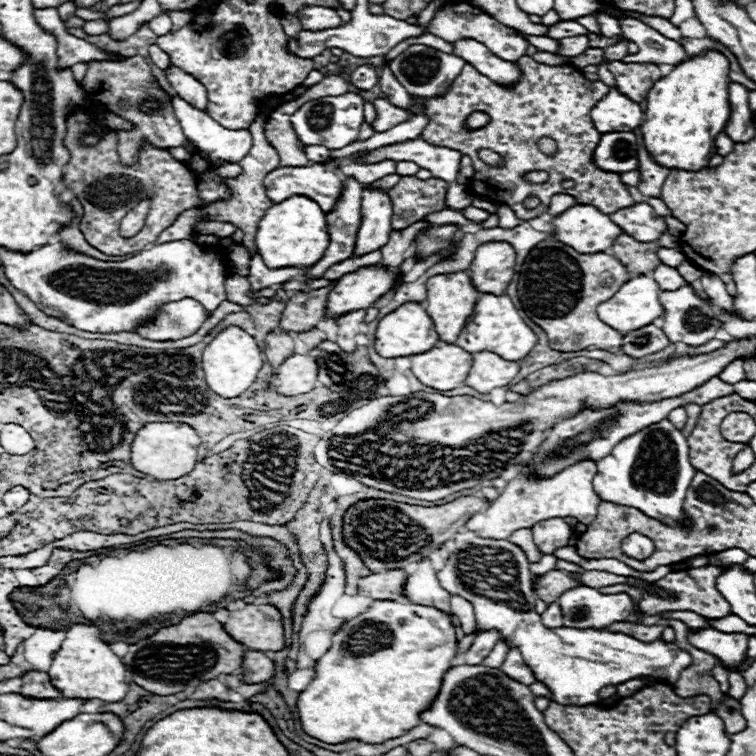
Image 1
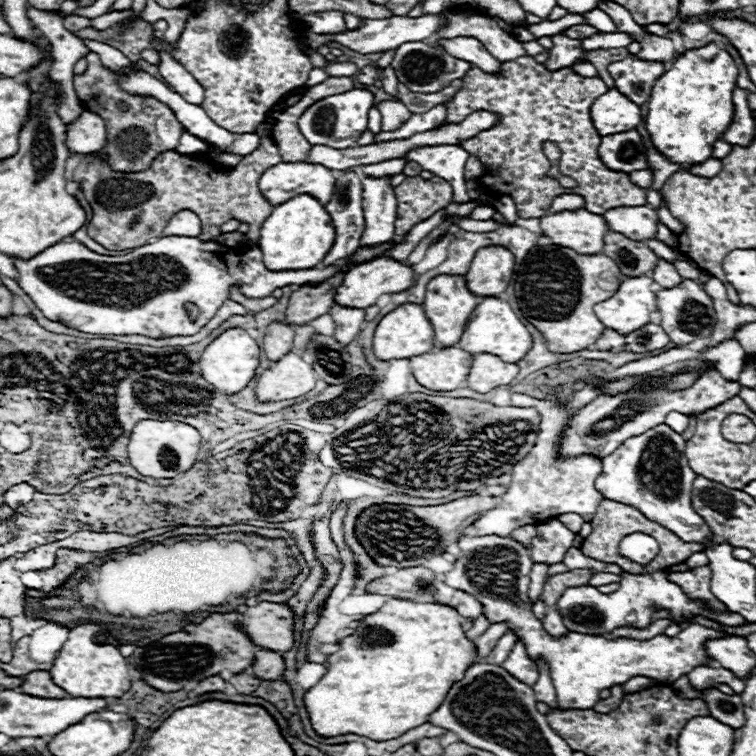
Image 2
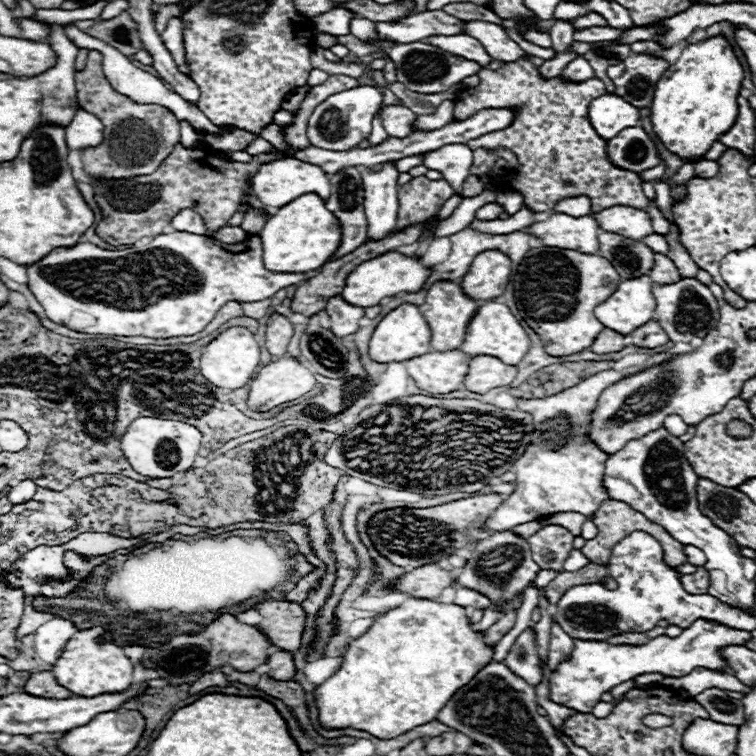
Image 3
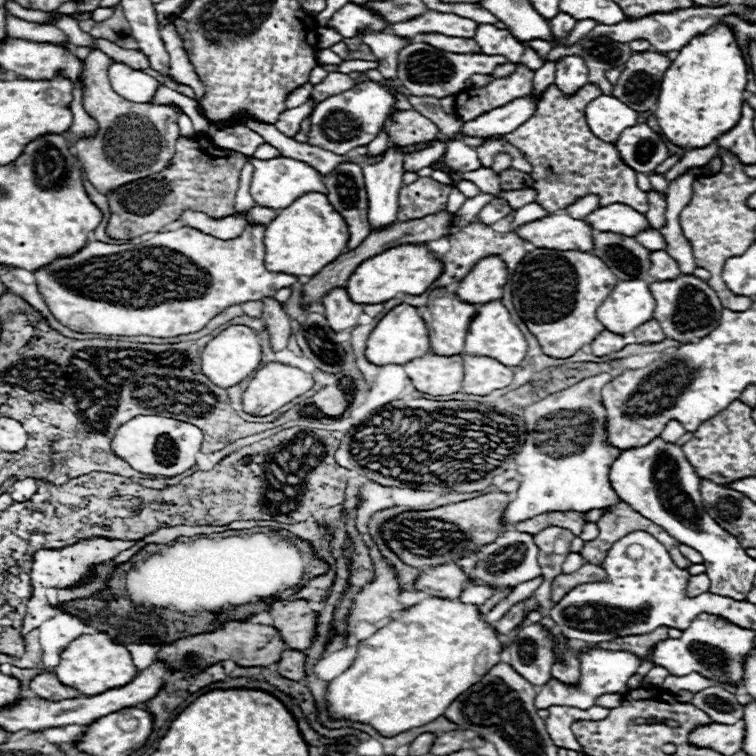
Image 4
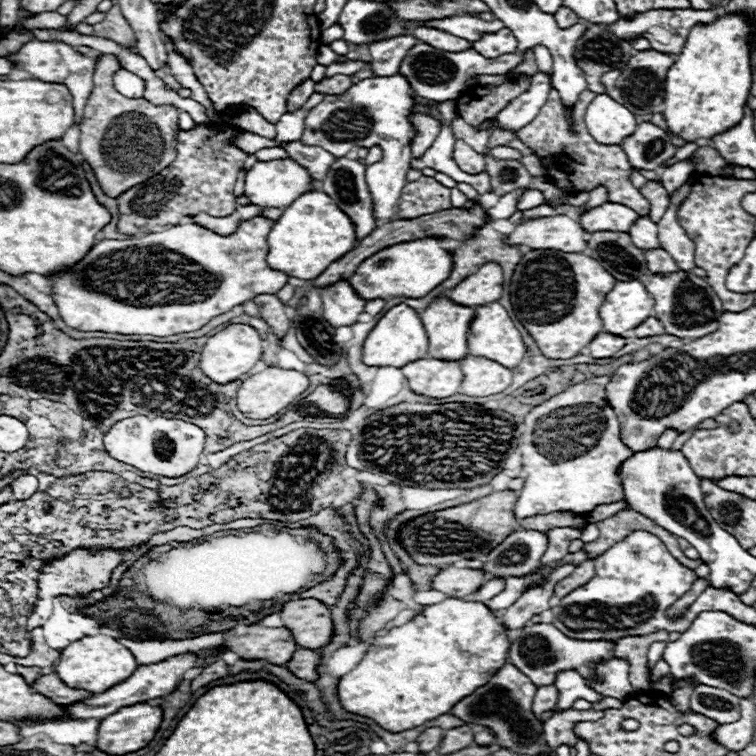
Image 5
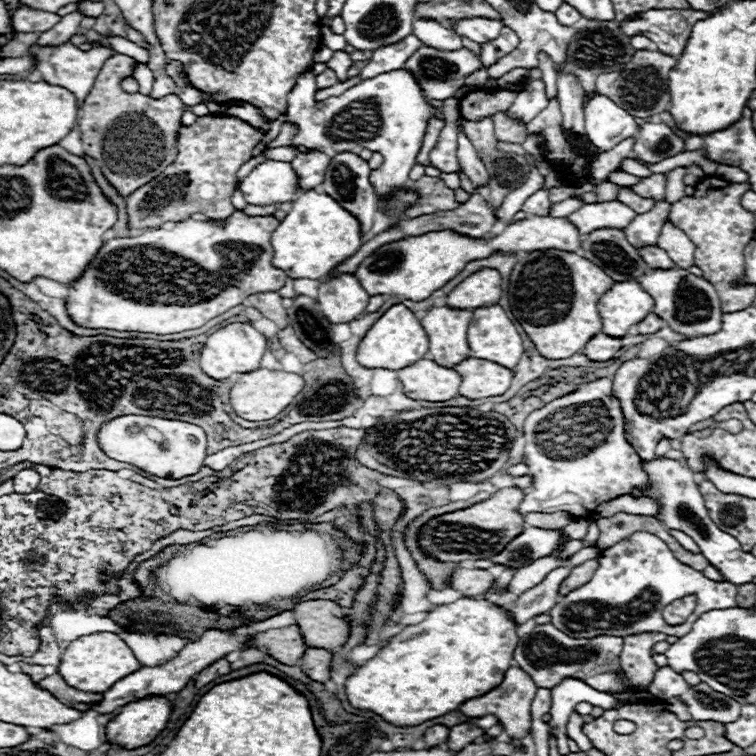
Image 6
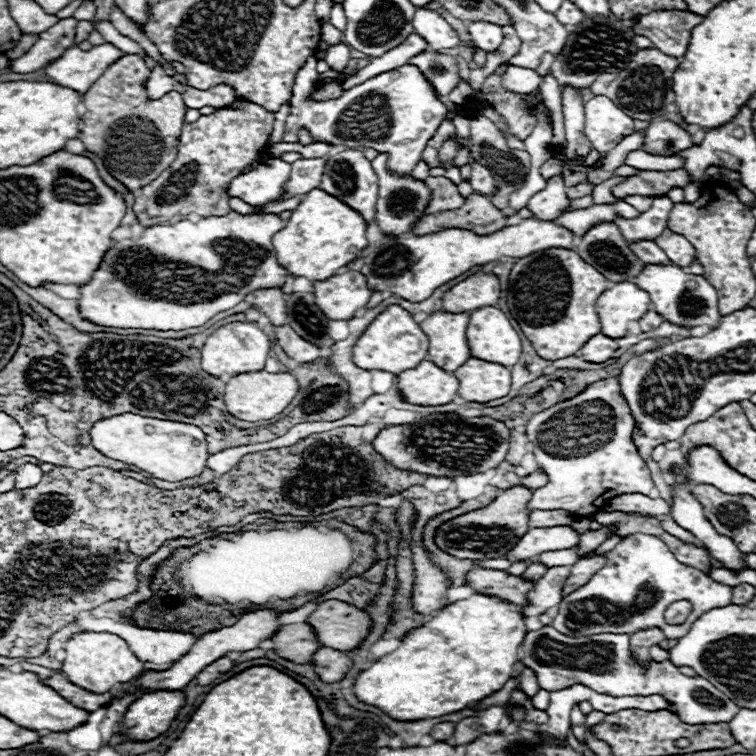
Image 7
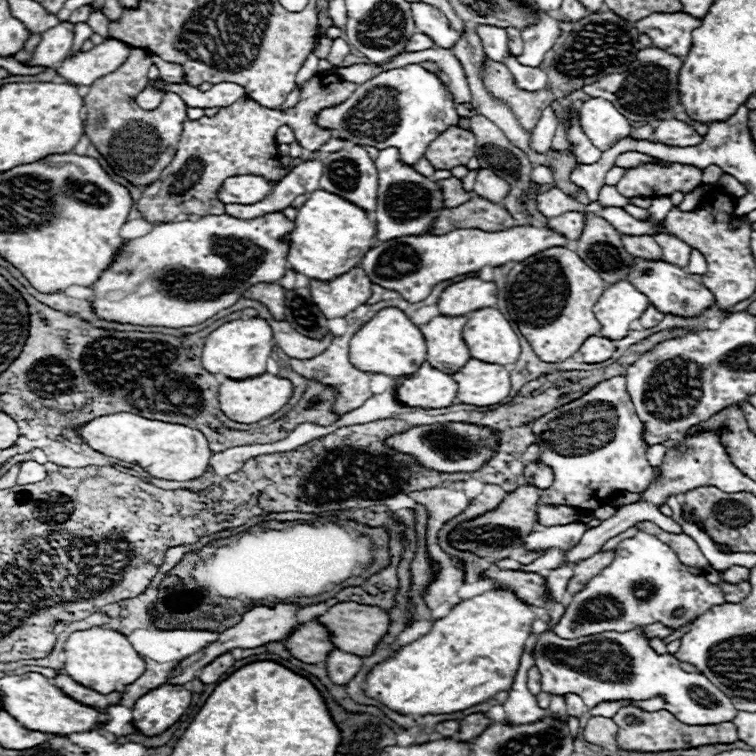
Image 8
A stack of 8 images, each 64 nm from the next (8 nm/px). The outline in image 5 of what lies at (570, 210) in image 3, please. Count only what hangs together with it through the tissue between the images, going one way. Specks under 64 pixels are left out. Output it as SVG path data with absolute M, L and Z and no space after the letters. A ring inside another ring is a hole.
M598 186L598 188L594 188L594 190L590 192L590 200L588 200L588 204L586 204L586 206L580 206L576 212L582 212L584 208L600 206L600 204L604 204L604 202L608 202L608 190L606 190L604 186ZM590 202L592 202L592 204L590 204Z

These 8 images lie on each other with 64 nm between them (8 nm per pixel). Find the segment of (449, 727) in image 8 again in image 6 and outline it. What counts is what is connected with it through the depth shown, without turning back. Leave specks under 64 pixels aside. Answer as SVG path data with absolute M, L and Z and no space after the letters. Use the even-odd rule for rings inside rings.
M438 724L438 726L432 726L432 728L428 728L428 730L426 730L426 734L424 734L424 738L426 738L426 744L428 744L428 748L444 744L444 742L448 740L448 734L450 734L450 728L448 728L448 726L442 726L442 724Z

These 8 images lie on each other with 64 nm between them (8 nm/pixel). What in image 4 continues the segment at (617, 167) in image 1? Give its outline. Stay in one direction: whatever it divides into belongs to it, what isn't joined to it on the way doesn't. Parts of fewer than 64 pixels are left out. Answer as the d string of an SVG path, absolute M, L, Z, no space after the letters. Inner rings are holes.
M636 124L636 128L628 128L620 140L616 140L616 148L620 150L622 160L636 172L652 172L662 164L670 152L666 148L666 138L654 132L648 124Z

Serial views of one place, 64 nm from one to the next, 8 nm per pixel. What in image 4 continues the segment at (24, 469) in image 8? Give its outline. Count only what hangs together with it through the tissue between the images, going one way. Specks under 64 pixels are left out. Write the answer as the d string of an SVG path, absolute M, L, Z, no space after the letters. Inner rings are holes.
M22 478L18 480L14 486L12 486L12 500L14 502L24 502L24 500L30 500L34 494L36 494L36 480L32 478Z

